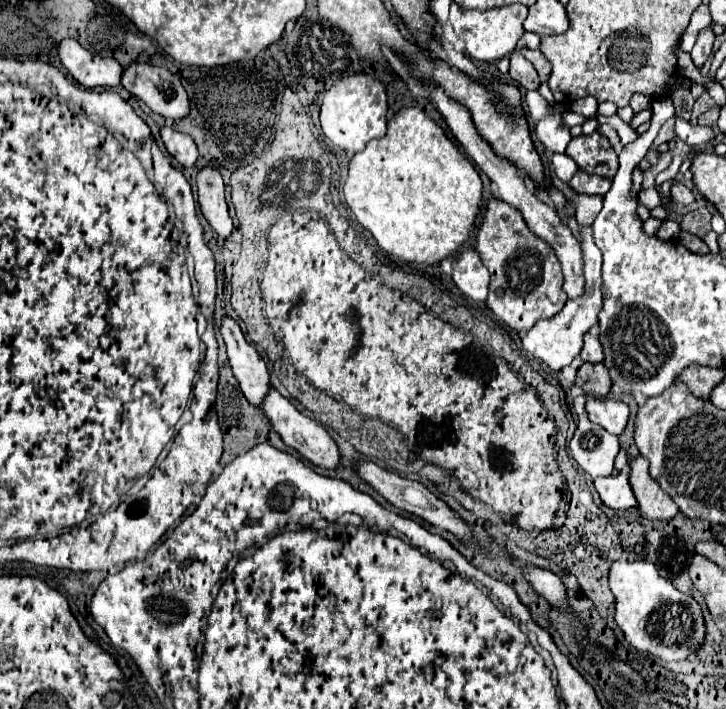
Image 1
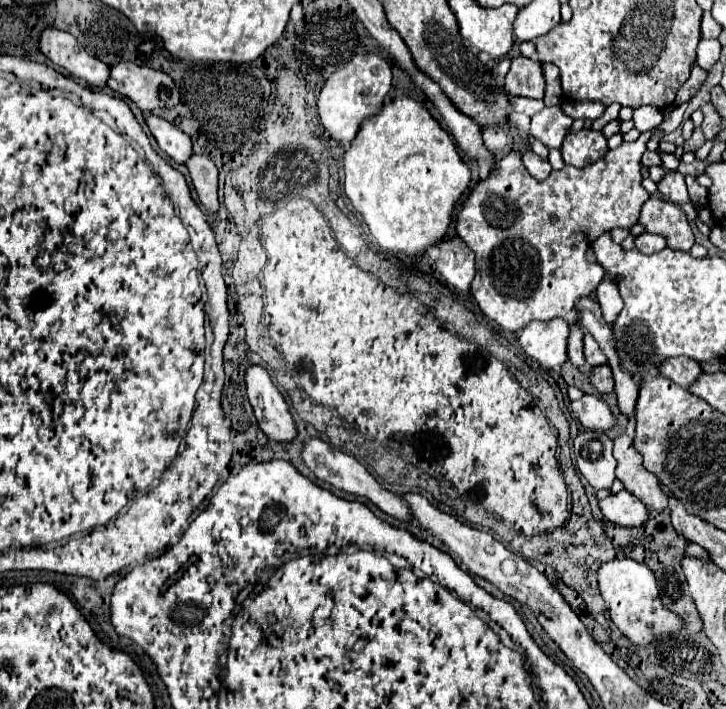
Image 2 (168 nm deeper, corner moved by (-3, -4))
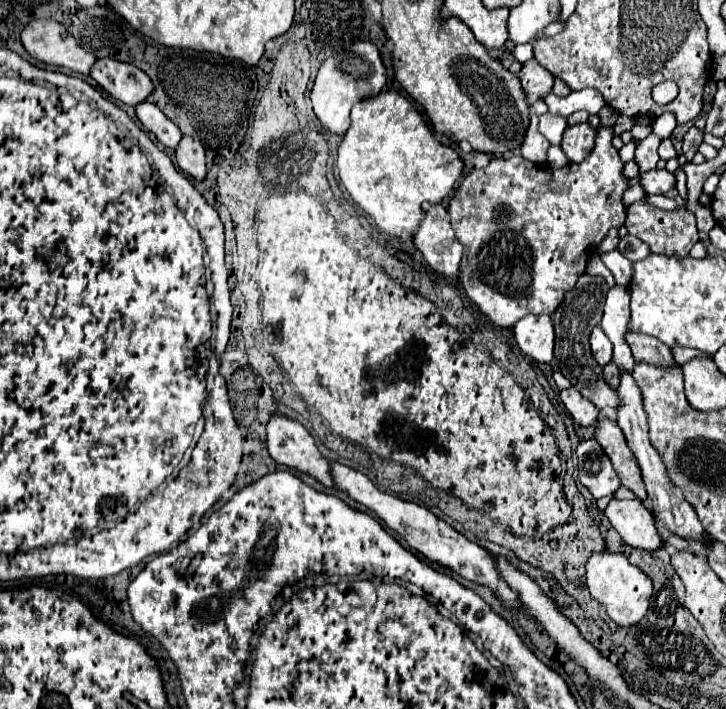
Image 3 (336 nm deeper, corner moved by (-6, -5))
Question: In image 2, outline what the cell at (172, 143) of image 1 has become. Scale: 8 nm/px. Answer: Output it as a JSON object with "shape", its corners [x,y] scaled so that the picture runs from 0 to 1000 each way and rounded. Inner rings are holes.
{"shape":[[[202,164],[202,178],[208,189],[213,192],[219,209],[236,220],[241,228],[255,231],[258,223],[266,217],[266,203],[263,195],[255,186],[247,186],[238,175],[233,175],[225,166],[216,164]]]}

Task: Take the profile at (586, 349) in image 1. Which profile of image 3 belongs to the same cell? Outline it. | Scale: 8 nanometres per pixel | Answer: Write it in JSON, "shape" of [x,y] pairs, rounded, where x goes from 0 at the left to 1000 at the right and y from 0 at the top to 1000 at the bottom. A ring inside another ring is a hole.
{"shape":[[[818,461],[818,467],[813,470],[813,489],[815,489],[815,501],[826,518],[832,518],[843,509],[843,487],[840,487],[840,478],[832,472],[829,461]]]}

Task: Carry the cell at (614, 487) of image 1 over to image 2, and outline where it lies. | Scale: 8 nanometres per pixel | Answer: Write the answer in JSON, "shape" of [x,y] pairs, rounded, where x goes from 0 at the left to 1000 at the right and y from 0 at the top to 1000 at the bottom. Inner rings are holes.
{"shape":[[[864,691],[839,697],[836,702],[825,705],[825,717],[839,736],[853,742],[883,742],[891,736],[891,725],[894,725],[886,708],[869,700]]]}

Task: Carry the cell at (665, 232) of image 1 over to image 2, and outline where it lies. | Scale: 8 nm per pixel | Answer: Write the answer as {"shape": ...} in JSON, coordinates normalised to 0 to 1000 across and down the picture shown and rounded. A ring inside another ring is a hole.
{"shape":[[[883,330],[883,333],[877,333],[875,347],[877,347],[877,353],[883,353],[886,358],[899,358],[899,355],[910,355],[910,353],[919,347],[919,341],[913,339],[913,333]]]}

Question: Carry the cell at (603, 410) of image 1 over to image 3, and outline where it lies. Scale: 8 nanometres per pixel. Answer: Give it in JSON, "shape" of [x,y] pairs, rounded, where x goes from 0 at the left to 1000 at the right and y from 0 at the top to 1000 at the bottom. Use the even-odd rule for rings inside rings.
{"shape":[[[791,546],[785,549],[771,549],[769,560],[774,566],[774,571],[780,574],[780,580],[785,583],[785,588],[796,597],[796,599],[818,599],[824,591],[824,577],[818,571],[813,571],[810,563],[799,560],[796,551]]]}

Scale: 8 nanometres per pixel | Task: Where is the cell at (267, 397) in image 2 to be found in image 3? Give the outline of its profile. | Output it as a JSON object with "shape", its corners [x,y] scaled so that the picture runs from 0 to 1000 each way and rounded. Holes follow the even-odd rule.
{"shape":[[[377,585],[366,608],[369,608],[369,636],[380,653],[424,667],[446,687],[460,687],[455,650],[446,647],[430,614],[410,594]]]}

